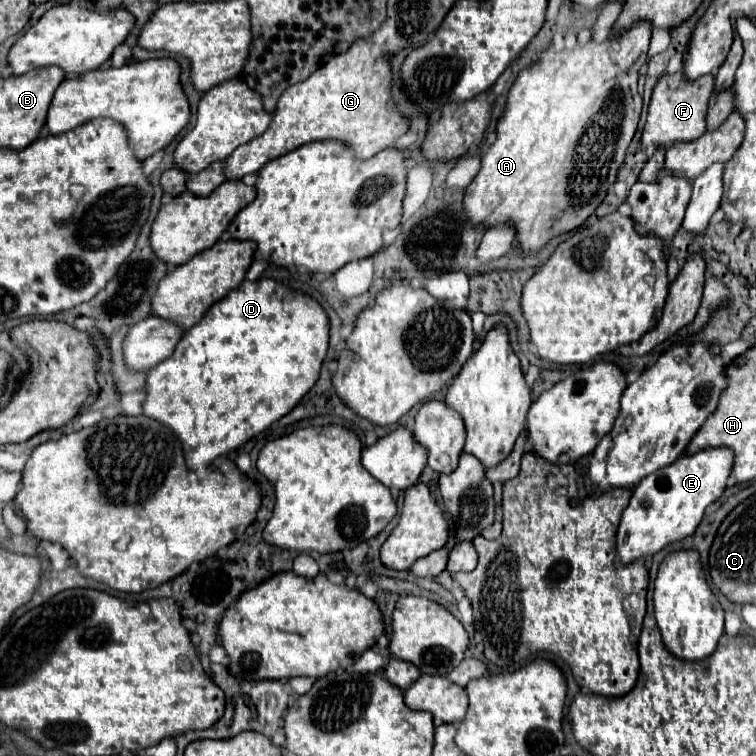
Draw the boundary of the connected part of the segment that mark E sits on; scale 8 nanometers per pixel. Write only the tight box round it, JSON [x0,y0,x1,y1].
[616,448,734,564]

